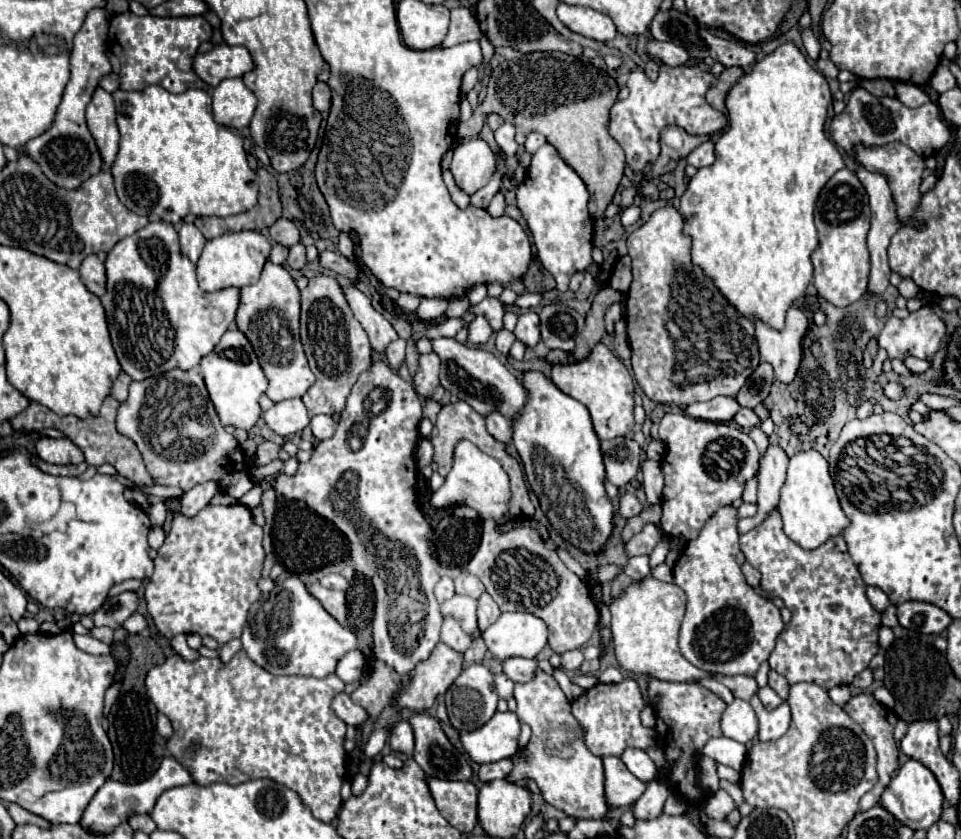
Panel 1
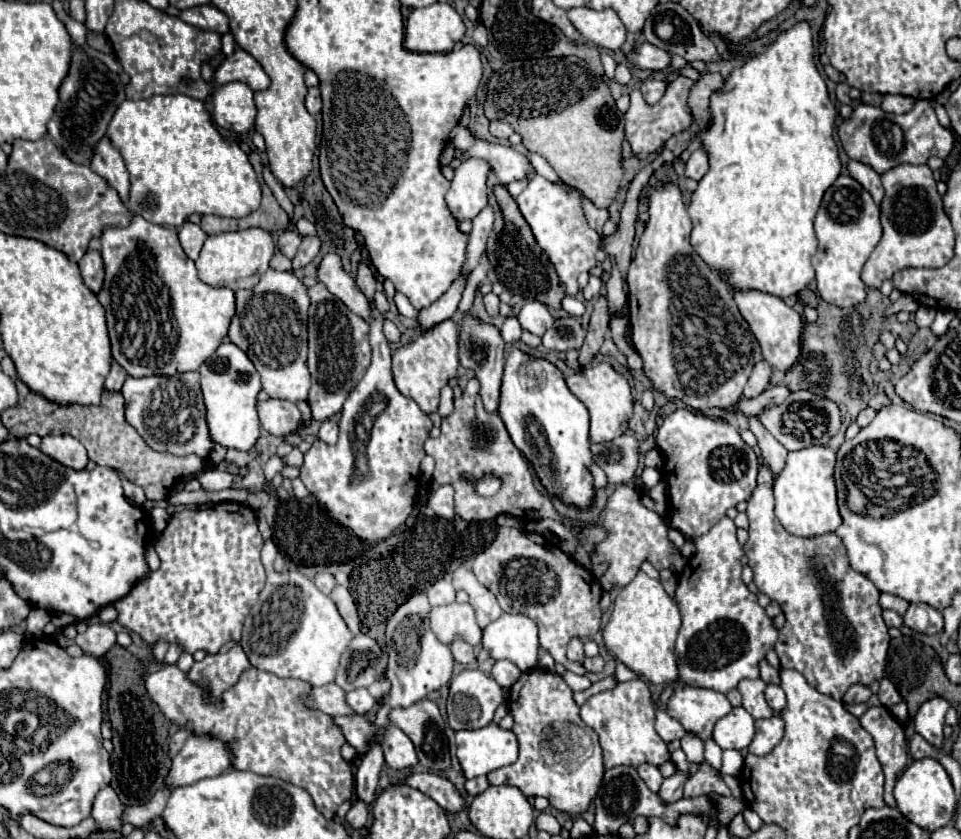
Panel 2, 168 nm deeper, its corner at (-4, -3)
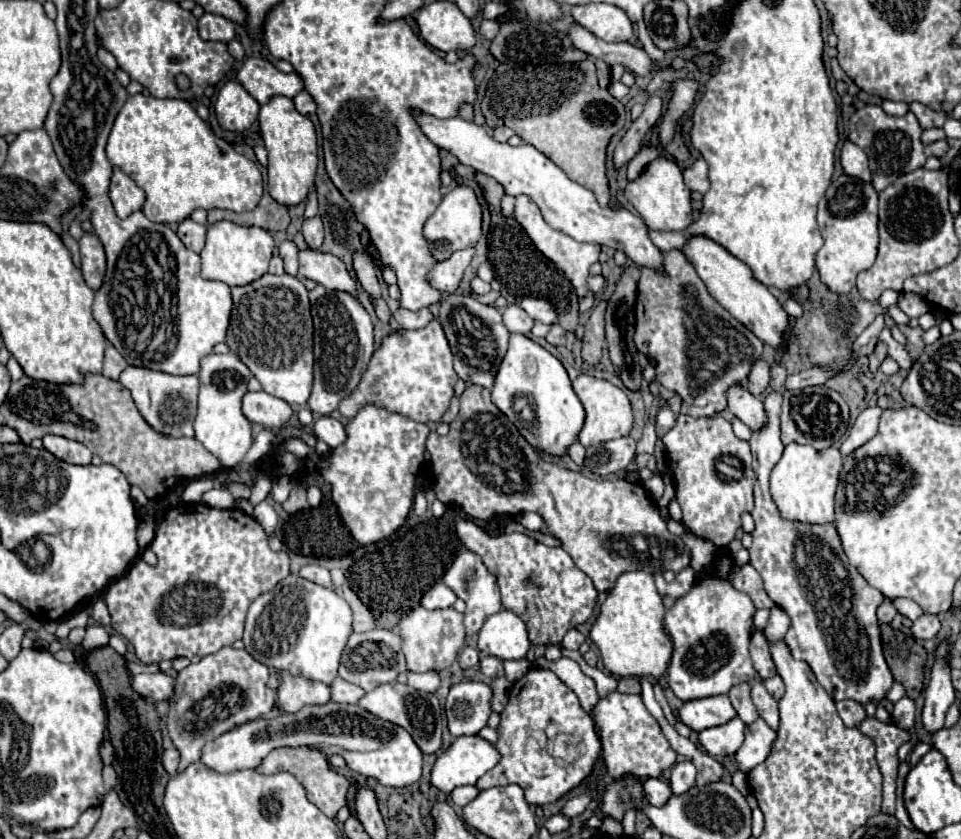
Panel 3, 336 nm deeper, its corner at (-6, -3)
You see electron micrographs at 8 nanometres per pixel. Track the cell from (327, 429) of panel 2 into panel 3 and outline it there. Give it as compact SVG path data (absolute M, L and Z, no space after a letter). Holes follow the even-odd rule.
M319 417L315 423L313 423L313 433L325 441L331 449L339 447L345 439L347 439L347 433L345 433L345 425L335 419L335 417Z

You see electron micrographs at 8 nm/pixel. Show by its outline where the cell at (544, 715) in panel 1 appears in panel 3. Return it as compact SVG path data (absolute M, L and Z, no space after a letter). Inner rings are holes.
M531 667L529 673L509 689L509 703L501 711L497 733L495 749L501 759L475 787L489 789L515 783L525 791L525 799L531 805L555 803L569 789L577 787L591 773L601 751L593 721L581 709L577 695L553 671L539 667Z

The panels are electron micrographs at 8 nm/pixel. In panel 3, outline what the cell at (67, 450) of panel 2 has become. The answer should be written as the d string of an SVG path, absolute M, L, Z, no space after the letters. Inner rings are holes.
M45 435L43 445L49 453L53 453L57 459L73 463L73 465L89 465L91 463L91 451L81 445L79 441L71 441L57 435Z

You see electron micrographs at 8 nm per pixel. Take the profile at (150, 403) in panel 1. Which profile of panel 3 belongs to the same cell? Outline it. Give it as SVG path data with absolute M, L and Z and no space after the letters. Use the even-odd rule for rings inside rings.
M129 365L121 373L119 383L131 391L137 409L155 431L161 431L163 435L173 435L173 437L193 437L193 419L197 415L197 393L199 393L197 375L177 377L163 371Z

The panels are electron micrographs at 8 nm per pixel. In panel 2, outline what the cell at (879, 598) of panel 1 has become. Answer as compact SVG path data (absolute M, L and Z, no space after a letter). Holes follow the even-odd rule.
M881 593L879 597L879 605L881 609L891 609L891 611L897 611L899 615L903 615L903 611L909 607L909 603L897 595L889 595L889 593Z

